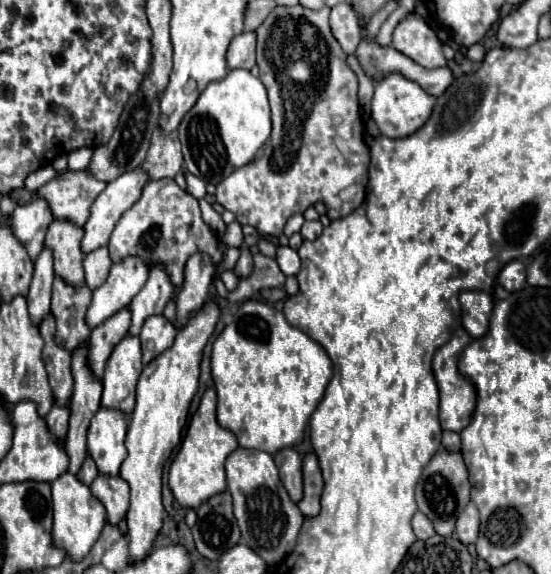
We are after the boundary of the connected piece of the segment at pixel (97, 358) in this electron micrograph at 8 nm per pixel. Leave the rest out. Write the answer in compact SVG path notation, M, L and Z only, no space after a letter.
M125 306L115 316L107 318L103 324L99 324L91 330L91 336L89 336L91 360L89 360L89 364L97 378L103 376L103 368L105 368L107 358L111 356L113 346L121 338L125 338L125 334L129 332L129 322L131 322L131 314L129 314L129 308Z

